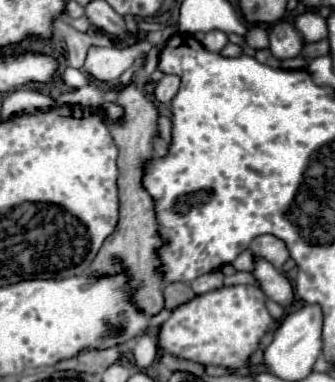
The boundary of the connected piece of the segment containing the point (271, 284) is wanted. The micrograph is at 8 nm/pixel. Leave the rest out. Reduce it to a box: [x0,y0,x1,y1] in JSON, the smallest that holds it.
[254,258,294,304]

